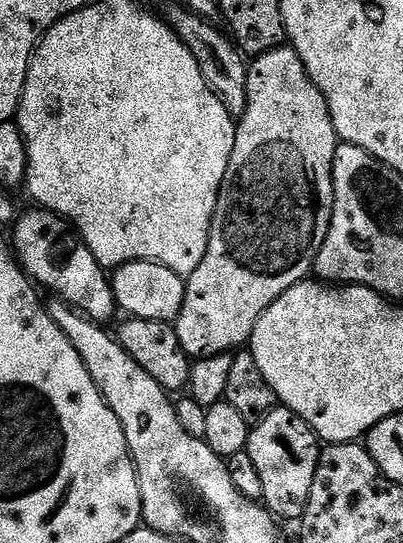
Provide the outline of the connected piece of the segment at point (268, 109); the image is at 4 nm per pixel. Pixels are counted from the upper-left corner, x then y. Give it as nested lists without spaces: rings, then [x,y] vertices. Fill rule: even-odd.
[[[291,45],[275,47],[273,51],[267,51],[255,56],[248,63],[248,80],[246,81],[246,109],[236,123],[236,136],[234,137],[234,149],[230,153],[230,161],[226,169],[226,177],[220,186],[218,205],[214,209],[214,217],[210,225],[210,237],[206,245],[206,257],[202,257],[202,265],[194,269],[192,275],[187,276],[184,285],[184,304],[174,320],[174,326],[178,333],[178,341],[189,359],[195,361],[214,357],[215,355],[227,355],[243,348],[249,342],[266,309],[286,293],[295,283],[303,283],[313,274],[312,266],[316,260],[318,249],[322,249],[322,241],[326,241],[326,233],[330,229],[330,217],[334,209],[334,185],[332,184],[332,166],[334,165],[334,153],[338,146],[336,130],[332,124],[332,118],[328,112],[328,103],[322,97],[322,93],[310,81],[298,53]]]

